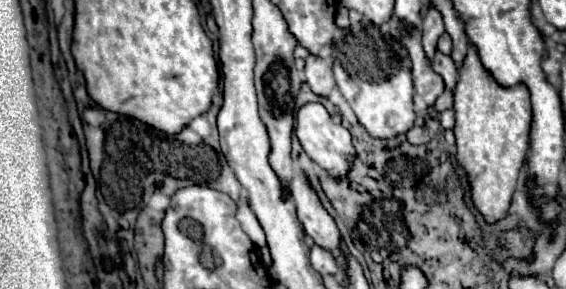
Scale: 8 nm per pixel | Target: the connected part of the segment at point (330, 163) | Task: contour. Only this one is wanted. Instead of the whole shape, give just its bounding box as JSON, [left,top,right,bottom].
[294,102,356,176]

